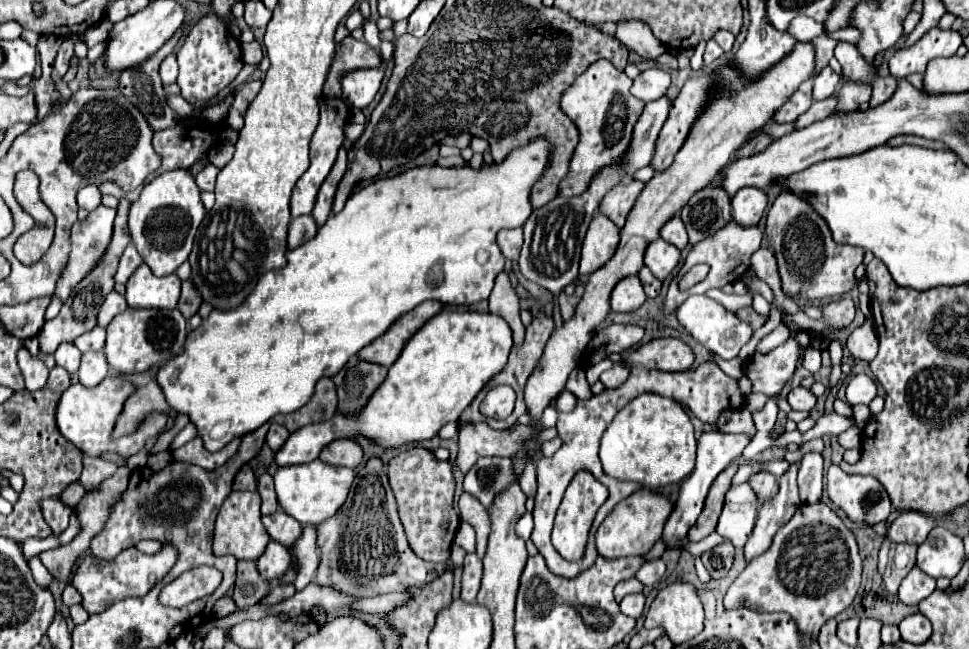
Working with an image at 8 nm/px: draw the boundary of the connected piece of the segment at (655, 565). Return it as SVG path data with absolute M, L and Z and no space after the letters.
M656 558L656 560L652 560L652 562L646 562L646 564L640 568L640 572L636 572L636 578L638 578L644 586L652 586L652 584L656 584L656 582L664 576L664 572L666 572L666 564L664 564L660 558Z

